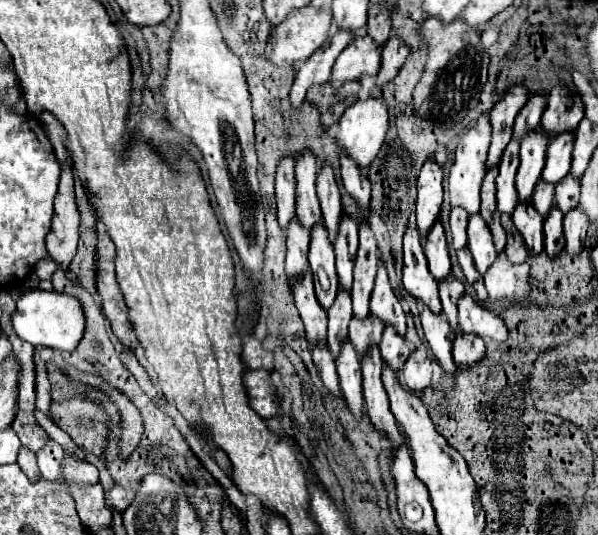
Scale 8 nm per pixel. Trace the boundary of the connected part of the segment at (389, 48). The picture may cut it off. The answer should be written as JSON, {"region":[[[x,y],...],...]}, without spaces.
{"region":[[[389,37],[389,41],[383,45],[383,53],[381,53],[381,69],[377,73],[377,81],[375,85],[381,89],[383,85],[387,85],[389,81],[393,81],[393,77],[399,73],[399,67],[403,67],[405,59],[409,55],[409,49],[405,47],[405,43],[397,37]]]}

